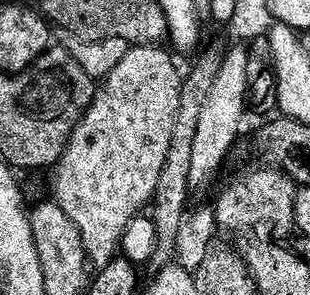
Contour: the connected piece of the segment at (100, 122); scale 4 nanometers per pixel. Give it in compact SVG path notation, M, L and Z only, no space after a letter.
M135 46L127 51L117 70L98 85L95 101L75 127L62 158L53 169L53 203L67 215L73 226L77 226L87 259L96 269L104 268L116 259L125 230L154 201L161 170L165 170L165 158L169 158L183 86L181 72L179 76L179 68L175 65L176 57L163 50L159 46Z

